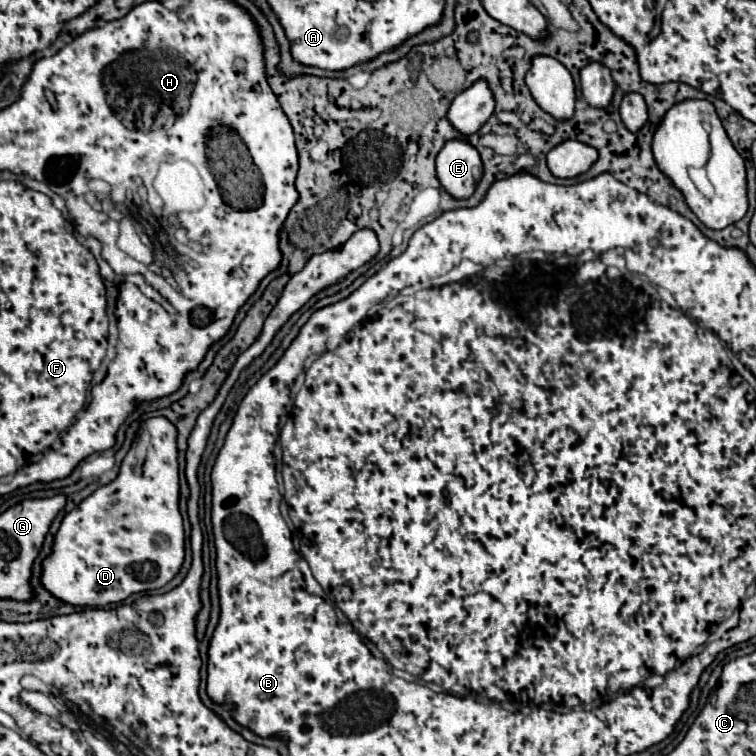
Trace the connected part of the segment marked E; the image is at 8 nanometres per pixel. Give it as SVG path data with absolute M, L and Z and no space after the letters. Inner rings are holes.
M450 140L436 158L436 174L454 198L468 198L482 178L478 150L466 140Z

